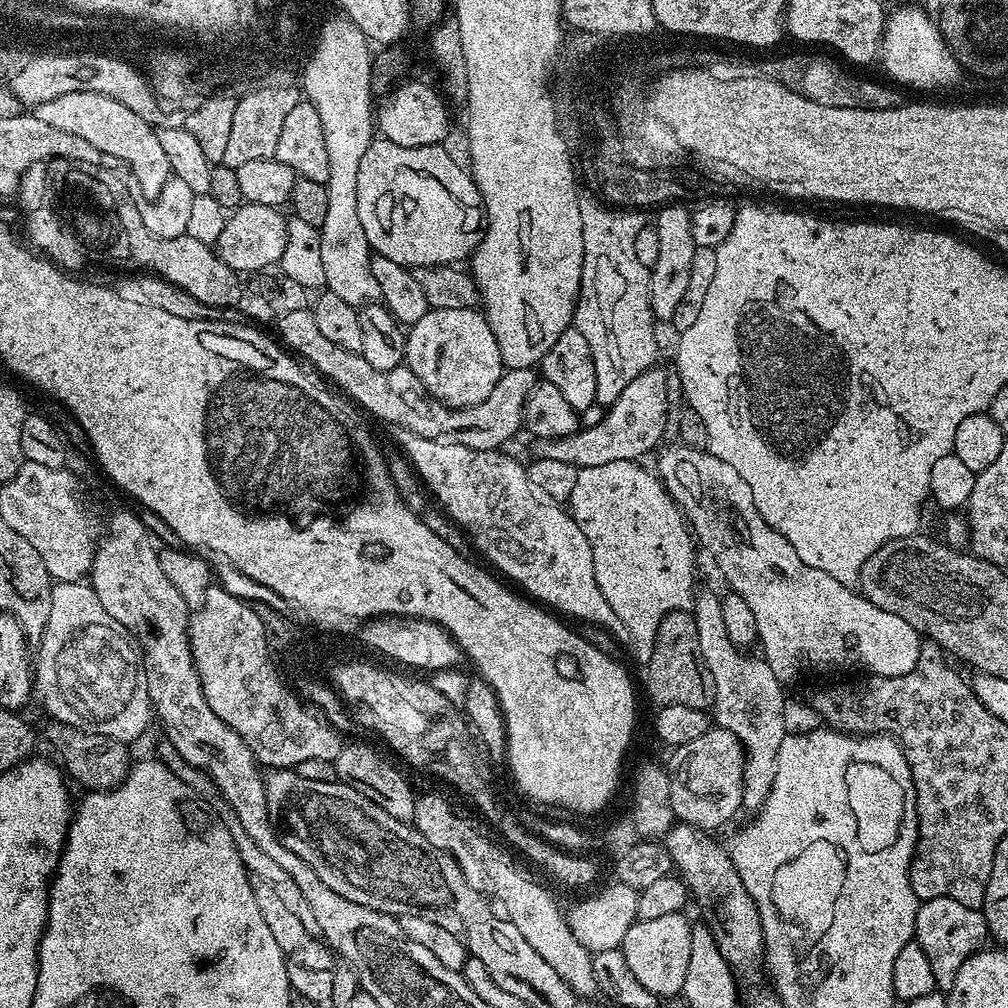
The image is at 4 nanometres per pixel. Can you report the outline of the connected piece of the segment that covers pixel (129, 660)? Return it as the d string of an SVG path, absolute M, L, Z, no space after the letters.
M65 580L63 582L53 583L52 597L50 598L50 618L46 618L46 626L38 641L38 647L34 652L34 692L38 697L40 695L40 704L46 711L52 715L51 719L57 724L68 724L71 728L80 728L84 732L93 732L94 734L102 734L103 736L114 736L118 740L125 742L136 742L141 739L136 730L140 728L138 722L114 722L114 718L124 710L132 686L136 686L136 682L146 682L144 678L144 665L142 663L142 652L134 643L132 633L125 630L122 622L118 622L118 618L110 618L110 614L106 614L106 606L102 606L102 602L98 602L98 594L92 588L91 583L77 582L74 580Z

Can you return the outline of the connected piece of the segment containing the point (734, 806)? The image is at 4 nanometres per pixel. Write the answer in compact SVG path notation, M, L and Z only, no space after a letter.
M712 726L706 734L702 734L702 738L675 745L671 752L672 757L666 760L666 767L670 778L670 806L677 821L693 824L696 828L717 830L736 811L741 811L744 802L744 747L735 734L719 726Z

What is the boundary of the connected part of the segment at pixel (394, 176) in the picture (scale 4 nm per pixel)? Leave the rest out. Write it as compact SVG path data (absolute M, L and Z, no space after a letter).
M383 138L373 139L371 146L366 150L366 154L362 154L362 166L358 170L358 222L362 222L362 230L366 230L366 238L368 239L368 247L372 249L377 256L385 256L390 258L390 262L398 262L409 270L418 268L433 268L435 264L451 264L459 265L461 262L467 261L472 253L476 250L476 245L480 243L482 235L482 212L479 207L476 208L472 204L463 204L438 177L432 172L423 172L420 168L448 168L448 176L456 184L468 184L470 180L469 173L464 172L456 165L456 160L447 152L447 147L439 144L431 144L430 146L418 146L417 148L407 148L406 146L398 146L394 142Z

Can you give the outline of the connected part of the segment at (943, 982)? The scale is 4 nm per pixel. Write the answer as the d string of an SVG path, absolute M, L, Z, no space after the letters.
M943 896L925 900L916 911L914 940L922 946L922 950L926 950L926 958L930 958L930 970L934 970L937 989L947 990L954 986L954 978L958 978L962 962L980 951L988 935L988 924L984 920L983 911L962 906L962 902L954 902L954 898Z

